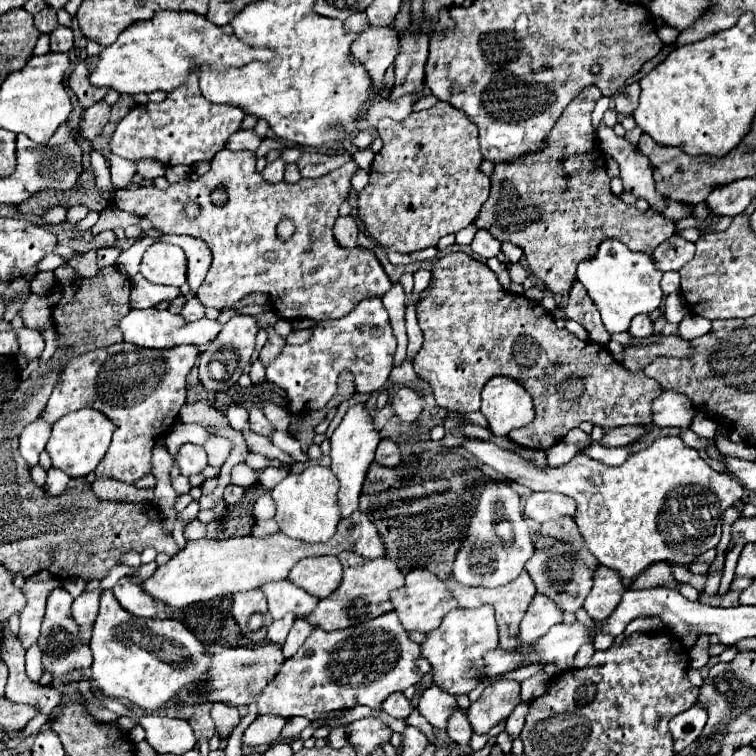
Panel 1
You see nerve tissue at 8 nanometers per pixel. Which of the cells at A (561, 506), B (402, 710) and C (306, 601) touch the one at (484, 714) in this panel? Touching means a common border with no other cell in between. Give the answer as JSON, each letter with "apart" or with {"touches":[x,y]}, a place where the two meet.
{"A":"apart","B":"apart","C":"apart"}

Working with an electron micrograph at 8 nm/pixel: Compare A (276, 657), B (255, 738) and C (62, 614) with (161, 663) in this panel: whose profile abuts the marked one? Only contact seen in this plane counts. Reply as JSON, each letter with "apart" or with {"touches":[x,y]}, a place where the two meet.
{"A":{"touches":[208,672]},"B":"apart","C":{"touches":[91,656]}}

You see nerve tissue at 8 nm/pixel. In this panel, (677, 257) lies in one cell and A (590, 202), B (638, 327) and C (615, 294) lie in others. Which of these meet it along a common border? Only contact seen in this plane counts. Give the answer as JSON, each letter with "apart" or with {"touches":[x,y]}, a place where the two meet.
{"A":{"touches":[661,242]},"B":"apart","C":{"touches":[655,264]}}

